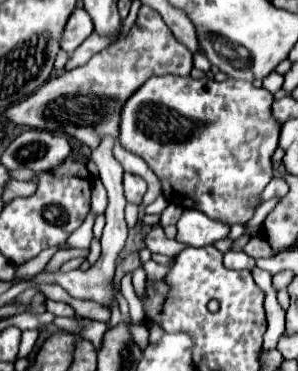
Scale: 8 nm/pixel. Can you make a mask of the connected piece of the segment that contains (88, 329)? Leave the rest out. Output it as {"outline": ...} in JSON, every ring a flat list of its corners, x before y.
{"outline":[[58,317,53,320,53,324,61,330,79,332,84,340,89,340,96,348,101,349,104,333,107,331,107,323,91,320,82,317]]}

